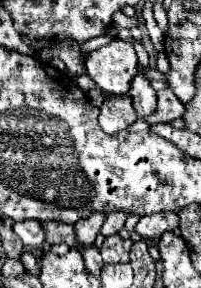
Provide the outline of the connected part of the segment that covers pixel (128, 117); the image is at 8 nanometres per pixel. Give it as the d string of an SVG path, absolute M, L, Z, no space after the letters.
M112 96L104 100L100 106L100 126L106 134L116 134L136 120L136 110L132 106L132 98L126 96Z

